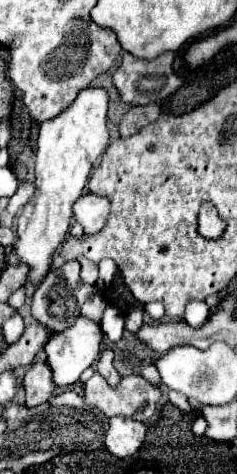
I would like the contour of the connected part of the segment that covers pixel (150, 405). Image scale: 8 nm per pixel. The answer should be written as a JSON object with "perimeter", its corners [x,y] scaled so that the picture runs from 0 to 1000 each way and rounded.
{"perimeter":[[[401,787],[359,808],[350,838],[367,842],[367,850],[426,859],[460,880],[527,876],[553,884],[620,888],[662,863],[679,825],[586,791],[519,795],[519,808],[502,808],[502,816],[477,821],[418,787]]]}

